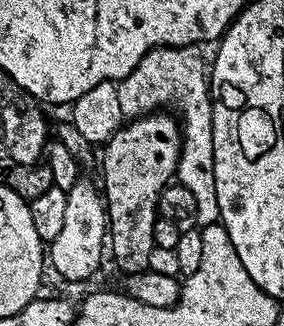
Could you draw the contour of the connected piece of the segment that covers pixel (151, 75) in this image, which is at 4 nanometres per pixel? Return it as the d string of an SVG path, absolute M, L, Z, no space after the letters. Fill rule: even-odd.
M156 47L130 74L116 83L118 102L125 120L139 119L161 109L171 109L182 124L180 163L176 167L178 181L194 193L198 201L198 225L203 228L219 222L218 193L214 189L214 133L212 132L212 92L210 67L200 56L201 48ZM168 107L173 107L168 108ZM180 114L180 115L179 115Z

